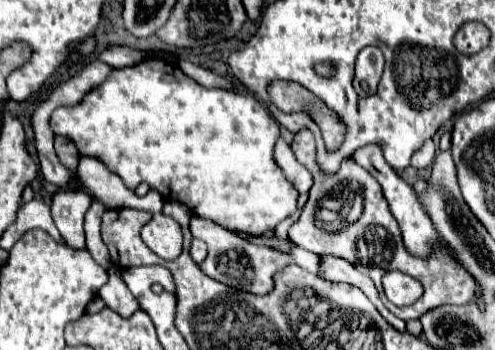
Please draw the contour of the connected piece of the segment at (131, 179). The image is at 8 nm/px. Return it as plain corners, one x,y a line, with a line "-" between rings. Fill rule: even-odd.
148,57
148,59
144,59
132,67
112,69
108,79
104,83
100,83
98,87
94,87
94,93
84,95
84,99
80,103
54,109
54,113
50,117
50,129
52,129
54,136
64,136
66,139
70,139
76,145
80,157
94,157
100,163
104,163
112,173
116,173
124,181
124,185
128,189
136,189
140,183
148,183
152,189
156,189
160,195
164,195
164,199
180,201
194,215
212,219
214,223
218,223
230,231
238,229
238,231
246,231
252,235
264,235
266,231
272,231
280,221
284,221
286,217
296,213
298,191
286,181
284,173
278,169
278,165
272,159
272,149
274,149
276,139
280,137
280,131
278,131
278,123
268,113
268,105
260,103
252,95
238,95
238,93
228,93
222,89
206,89
200,83
196,83
194,79
190,79
188,75
184,75
176,63
170,63
166,59

